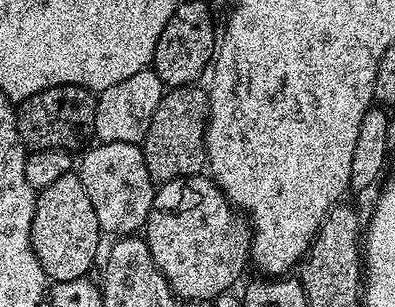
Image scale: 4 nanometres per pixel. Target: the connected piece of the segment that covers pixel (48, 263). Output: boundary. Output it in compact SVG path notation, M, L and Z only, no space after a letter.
M76 173L59 176L55 184L39 191L35 204L35 216L31 220L31 244L46 279L50 283L79 280L86 277L97 258L103 235L95 207L87 197Z

